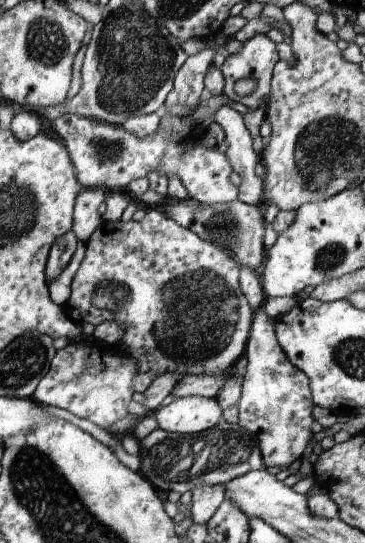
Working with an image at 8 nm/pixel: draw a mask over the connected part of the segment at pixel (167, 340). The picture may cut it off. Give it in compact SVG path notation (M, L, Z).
M159 208L149 209L141 221L129 220L123 222L123 220L104 220L91 233L85 245L87 245L86 254L72 281L70 297L63 306L63 309L76 324L93 323L96 326L99 323L103 323L103 321L117 321L122 326L124 329L123 337L117 342L117 345L121 345L119 349L123 349L124 352L126 351L138 363L138 374L133 385L134 392L145 392L154 383L158 375L165 372L172 372L179 377L183 374L223 376L233 371L235 365L239 365L239 361L243 361L243 357L246 357L247 344L250 343L251 328L254 325L256 311L250 305L246 294L242 292L241 269L237 261L221 245L205 241L205 239L200 238L193 230L179 225L174 218L170 218Z

